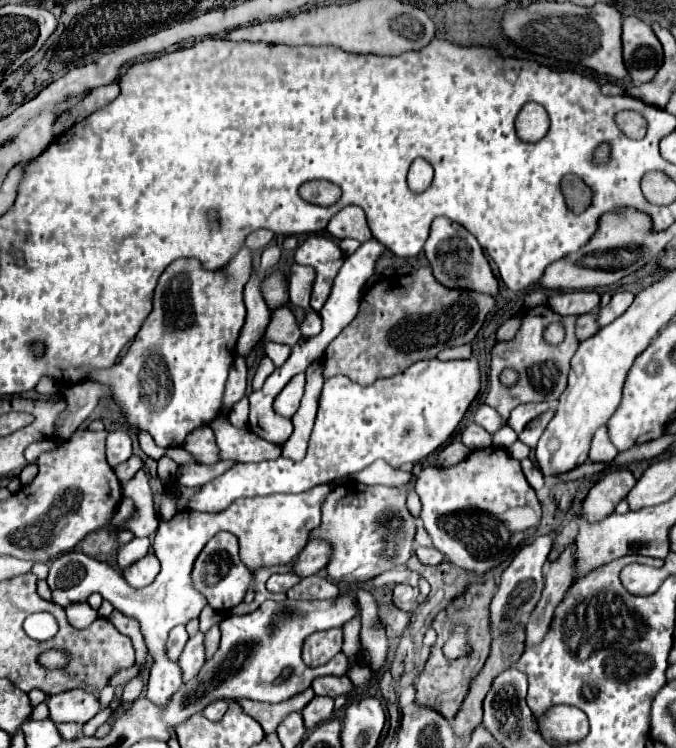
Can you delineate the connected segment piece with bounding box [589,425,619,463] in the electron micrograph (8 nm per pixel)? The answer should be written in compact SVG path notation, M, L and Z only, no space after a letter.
M603 425L595 437L593 437L593 443L591 443L591 451L589 451L589 459L591 461L611 461L619 451L613 447L613 443L609 441L607 437L607 427Z

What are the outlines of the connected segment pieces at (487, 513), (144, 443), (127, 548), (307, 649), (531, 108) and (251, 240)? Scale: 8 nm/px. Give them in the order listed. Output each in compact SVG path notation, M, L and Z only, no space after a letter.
M499 447L473 451L451 467L429 465L417 475L415 489L421 497L419 517L435 549L439 549L447 561L475 575L485 575L505 563L529 537L527 533L509 531L501 519L507 509L531 505L539 513L537 495L527 483L521 463Z
M138 431L138 440L143 452L150 458L158 461L164 456L166 449L157 446L153 438L144 431Z
M143 537L143 539L133 539L129 541L127 545L123 545L119 549L119 555L117 555L117 563L119 563L119 569L127 569L129 565L133 565L135 561L139 561L141 557L145 557L149 553L149 539Z
M341 629L313 633L307 637L307 641L303 645L303 661L311 667L323 665L341 651L341 645L343 645Z
M527 103L517 115L515 129L517 129L517 137L521 137L521 141L531 141L531 143L539 141L549 129L547 111L537 103Z
M259 229L259 231L253 231L253 233L247 237L245 245L247 245L247 249L251 249L251 251L263 249L263 247L267 247L267 245L271 243L273 237L275 237L273 231L269 231L269 229Z

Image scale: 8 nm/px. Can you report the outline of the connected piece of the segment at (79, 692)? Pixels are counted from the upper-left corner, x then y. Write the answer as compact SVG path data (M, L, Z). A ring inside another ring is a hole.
M71 689L67 693L57 693L47 697L47 705L49 705L49 719L55 723L87 723L89 719L93 719L99 709L101 703L93 693L87 693L83 689Z

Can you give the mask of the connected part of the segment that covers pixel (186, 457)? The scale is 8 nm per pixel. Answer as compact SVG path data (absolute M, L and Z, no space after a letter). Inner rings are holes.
M167 449L167 455L175 461L175 463L179 463L179 465L189 465L189 463L195 463L195 459L187 453L187 451L183 451L183 449Z

